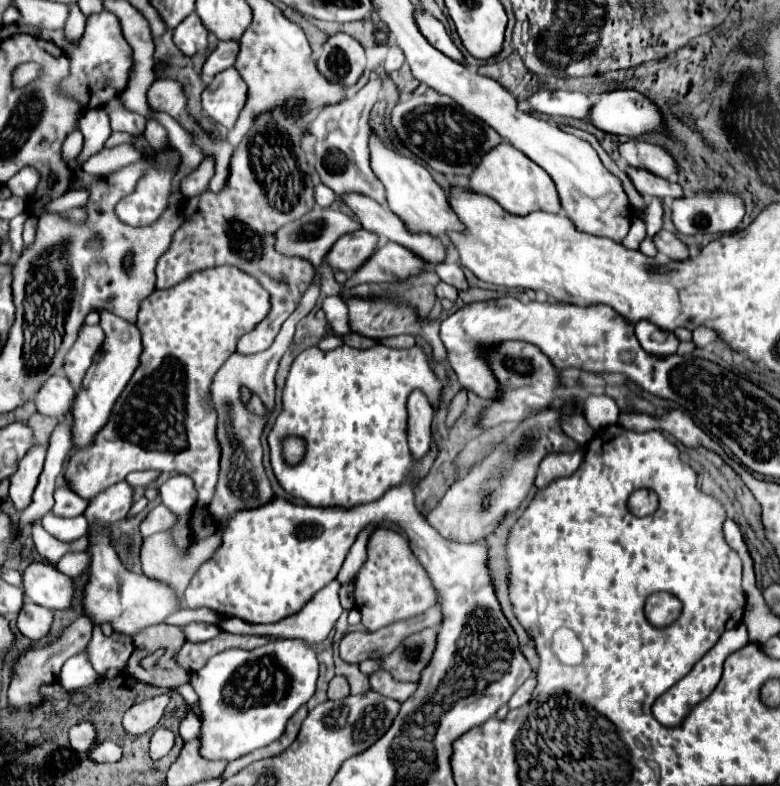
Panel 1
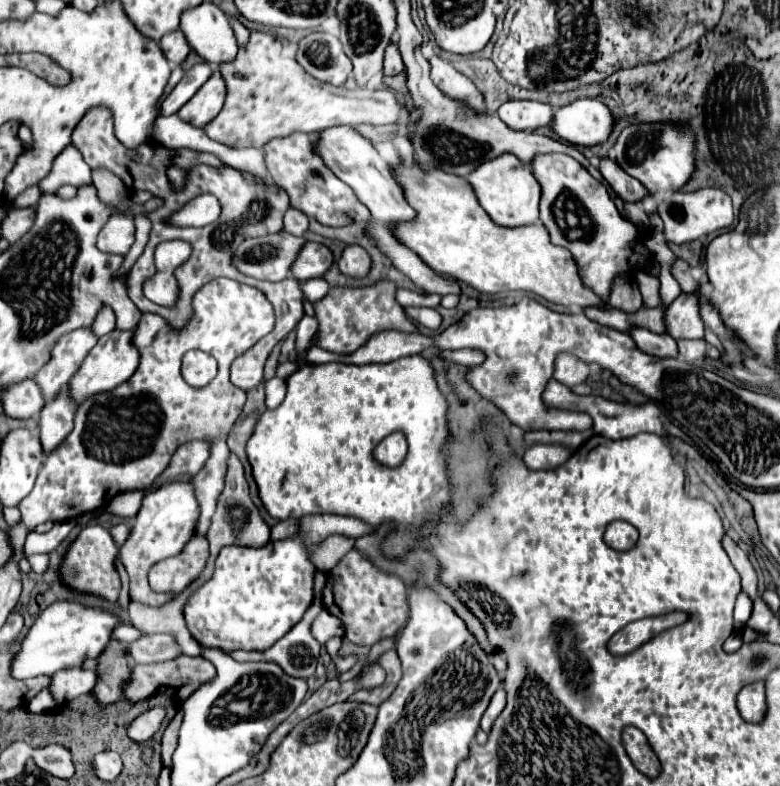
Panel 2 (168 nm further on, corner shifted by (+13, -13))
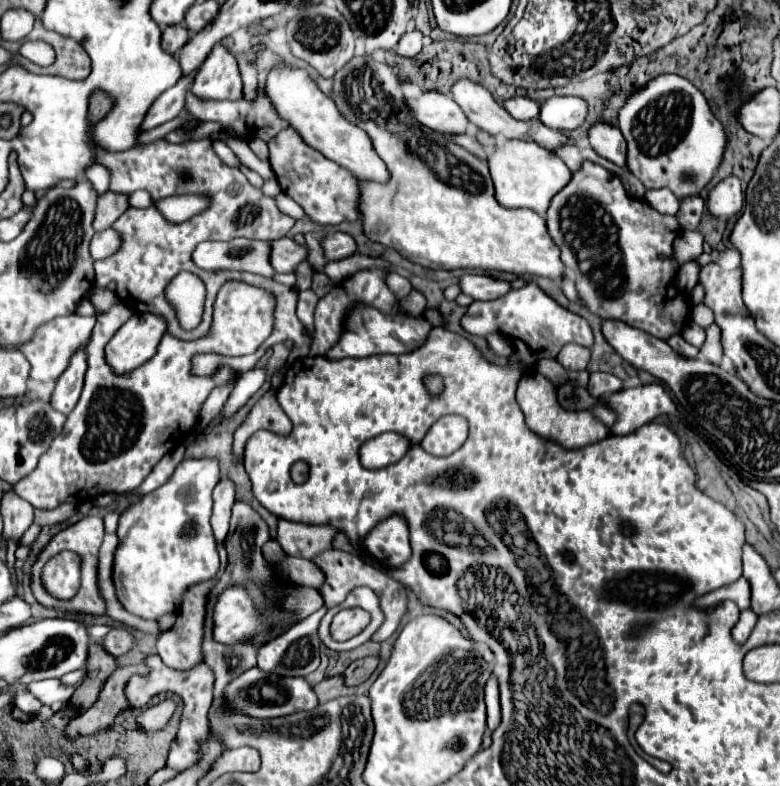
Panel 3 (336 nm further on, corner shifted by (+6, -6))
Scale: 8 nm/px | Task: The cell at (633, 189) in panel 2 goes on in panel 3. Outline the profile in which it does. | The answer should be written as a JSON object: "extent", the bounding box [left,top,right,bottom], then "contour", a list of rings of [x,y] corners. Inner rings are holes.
{"extent":[588,124,626,168],"contour":[[[596,124],[596,126],[592,126],[588,140],[600,156],[626,168],[626,142],[624,142],[624,136],[618,130],[618,126]]]}

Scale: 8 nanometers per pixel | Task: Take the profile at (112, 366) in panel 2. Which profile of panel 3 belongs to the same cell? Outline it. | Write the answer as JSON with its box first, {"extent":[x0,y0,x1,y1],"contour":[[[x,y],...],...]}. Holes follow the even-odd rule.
{"extent":[106,314,166,374],"contour":[[[134,314],[106,344],[106,362],[114,374],[126,374],[156,354],[166,322],[154,314]]]}

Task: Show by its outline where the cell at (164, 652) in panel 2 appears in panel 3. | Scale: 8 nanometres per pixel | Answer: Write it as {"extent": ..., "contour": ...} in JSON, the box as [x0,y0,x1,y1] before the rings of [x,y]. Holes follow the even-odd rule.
{"extent":[102,626,136,656],"contour":[[[116,626],[104,640],[102,646],[112,654],[112,656],[124,656],[128,654],[136,644],[136,638],[124,628],[124,626]]]}

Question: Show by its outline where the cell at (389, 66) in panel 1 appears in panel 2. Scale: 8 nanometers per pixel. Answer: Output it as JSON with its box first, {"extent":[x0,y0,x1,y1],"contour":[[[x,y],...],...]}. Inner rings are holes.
{"extent":[383,43,405,75],"contour":[[[391,43],[391,47],[387,47],[385,51],[385,67],[383,73],[385,75],[397,75],[405,69],[403,59],[401,59],[401,51],[399,51],[399,43]]]}

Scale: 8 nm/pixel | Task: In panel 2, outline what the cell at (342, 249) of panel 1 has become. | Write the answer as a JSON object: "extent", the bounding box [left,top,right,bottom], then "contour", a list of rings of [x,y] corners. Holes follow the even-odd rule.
{"extent":[291,241,333,281],"contour":[[[307,241],[291,265],[291,275],[297,281],[323,277],[323,273],[331,267],[331,263],[333,263],[333,255],[325,245]]]}

